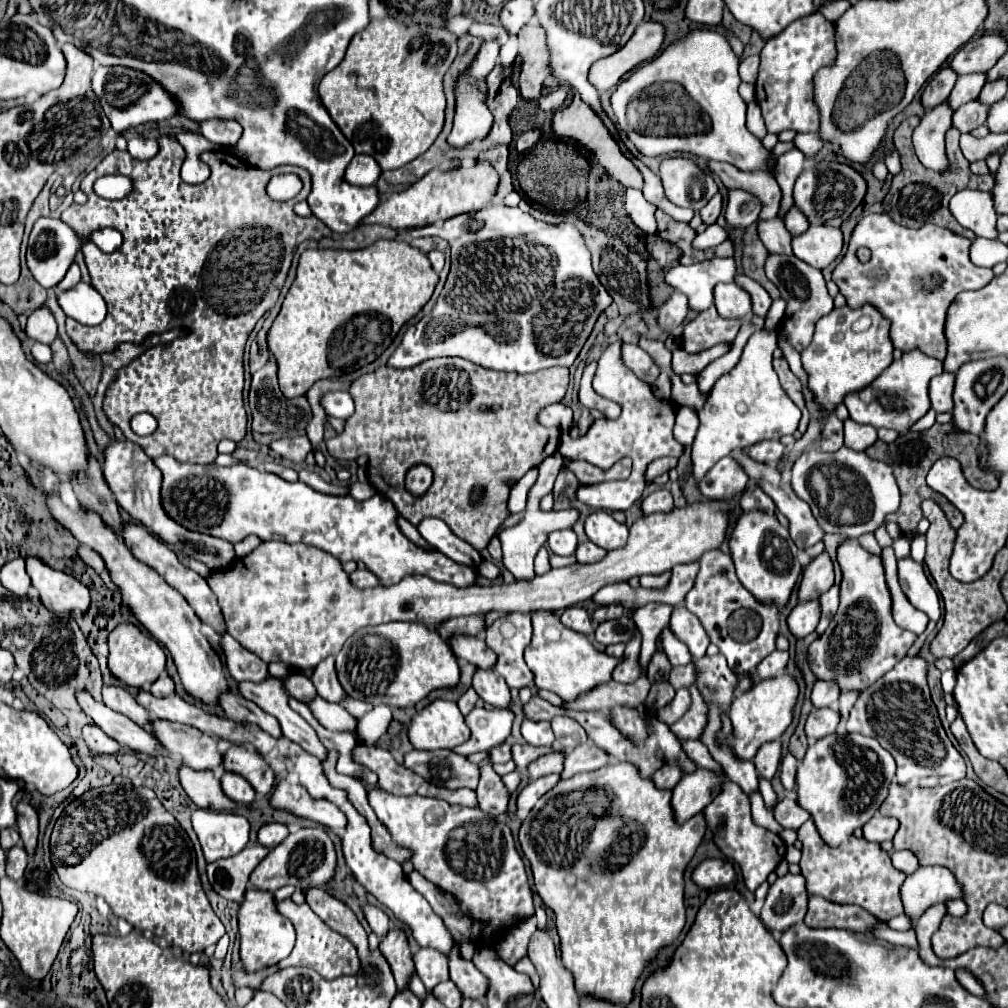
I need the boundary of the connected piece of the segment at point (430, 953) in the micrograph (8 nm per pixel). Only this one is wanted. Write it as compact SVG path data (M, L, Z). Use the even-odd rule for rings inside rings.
M419 949L413 955L415 971L421 977L427 991L433 991L433 987L441 981L449 979L449 967L447 967L447 955L435 951L435 949Z

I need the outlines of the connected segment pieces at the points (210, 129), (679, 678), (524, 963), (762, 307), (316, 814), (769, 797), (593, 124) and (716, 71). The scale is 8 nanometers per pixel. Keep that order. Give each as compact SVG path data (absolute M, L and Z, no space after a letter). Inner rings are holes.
M211 119L201 123L201 135L209 139L215 145L223 147L233 147L241 139L241 125L237 121L223 121L223 119Z
M695 663L689 665L689 667L687 667L687 665L685 665L685 667L673 667L673 669L671 669L669 683L671 683L675 689L693 685L693 683L695 683Z
M523 957L523 959L519 959L519 961L517 961L517 965L515 965L515 969L517 969L517 971L521 971L521 973L527 973L527 975L531 977L531 981L533 981L533 985L535 985L535 987L539 987L539 975L537 975L537 971L535 971L535 967L531 965L531 961L529 961L527 957Z
M737 275L735 283L743 285L743 289L747 289L747 293L751 293L753 313L759 315L761 319L765 319L765 317L767 317L767 311L769 311L769 307L771 307L771 303L773 303L773 299L769 297L769 293L767 293L757 281L749 279L747 275Z
M281 781L273 793L271 793L271 803L273 807L287 809L299 817L313 819L335 833L343 833L347 827L347 817L345 813L331 801L327 799L315 799L307 793L307 789L299 783L287 783Z
M758 776L759 791L763 797L765 807L768 809L776 804L777 795L774 792L771 782L765 780L763 777Z
M575 93L573 101L567 105L567 107L559 107L555 111L555 117L553 117L553 131L559 135L559 137L571 137L579 143L583 143L589 151L593 151L597 155L597 161L601 167L605 167L605 171L617 179L621 185L625 187L635 187L635 189L641 189L643 187L643 175L639 173L639 169L633 165L633 161L629 161L623 153L621 153L621 147L619 143L611 137L609 129L605 127L605 123L601 121L601 117L585 103L581 101L581 97Z
M709 29L691 31L685 39L671 43L665 51L657 55L657 59L651 59L645 65L637 67L625 81L619 83L617 91L611 97L615 123L643 155L693 153L711 161L727 161L741 171L767 171L775 175L777 163L771 149L765 149L761 139L749 133L745 125L747 105L737 91L741 83L737 67L739 59L735 57L731 45L721 33Z

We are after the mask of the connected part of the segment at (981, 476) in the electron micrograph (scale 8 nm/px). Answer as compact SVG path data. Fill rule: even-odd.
M935 423L931 429L927 429L927 431L923 431L923 433L917 433L917 435L913 435L913 437L907 437L905 441L903 441L903 439L897 441L897 445L895 445L897 461L893 461L893 455L889 453L889 443L877 441L875 445L871 445L871 447L865 449L865 453L867 453L871 459L885 461L887 465L893 467L893 475L895 475L897 485L899 485L899 489L901 489L901 507L899 507L899 513L893 513L893 515L889 517L889 521L895 521L895 523L901 527L903 535L905 535L909 541L913 541L915 537L919 537L917 525L919 525L919 521L923 519L923 513L921 513L921 501L923 501L923 499L933 499L933 501L937 501L939 507L943 507L943 511L945 511L945 515L947 515L947 519L949 519L949 523L951 523L953 527L959 527L959 525L963 523L963 515L959 513L959 509L957 509L953 503L949 503L943 495L939 495L937 491L929 489L929 485L925 483L927 471L931 469L931 465L933 465L937 459L941 459L941 457L955 457L955 459L961 463L961 469L963 469L963 473L965 473L965 479L967 479L968 483L971 483L973 487L977 487L977 489L993 491L998 487L998 477L995 477L995 475L987 475L987 473L983 473L983 471L977 467L977 443L979 443L979 437L977 437L977 435L963 433L963 431L955 429L953 423L949 423L949 425L939 425L939 423Z

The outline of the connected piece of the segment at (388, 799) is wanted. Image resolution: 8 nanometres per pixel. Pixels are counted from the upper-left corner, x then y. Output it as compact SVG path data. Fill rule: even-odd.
M381 787L369 789L367 799L379 821L391 831L393 841L415 853L415 871L457 897L467 915L485 923L481 943L497 939L503 929L535 913L525 865L515 849L511 829L503 821L477 807L449 805L419 795L391 795Z

